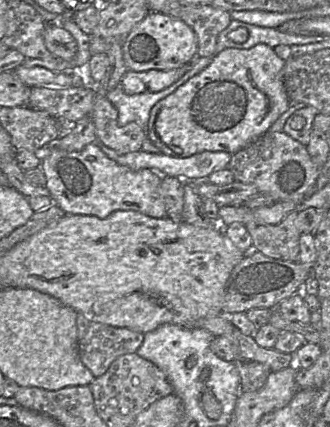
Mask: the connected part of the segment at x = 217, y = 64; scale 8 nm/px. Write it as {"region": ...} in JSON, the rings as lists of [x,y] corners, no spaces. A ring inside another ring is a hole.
{"region":[[[260,43],[249,49],[226,48],[211,58],[210,64],[187,82],[177,88],[173,93],[159,100],[151,109],[147,126],[146,137],[165,155],[186,158],[203,151],[223,151],[231,154],[243,149],[251,142],[269,131],[271,125],[289,107],[290,100],[282,82],[282,69],[285,61],[279,58],[270,46]]]}

